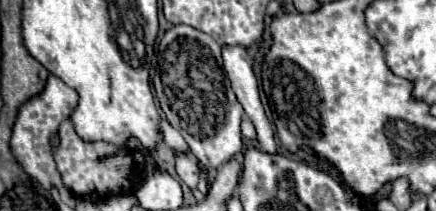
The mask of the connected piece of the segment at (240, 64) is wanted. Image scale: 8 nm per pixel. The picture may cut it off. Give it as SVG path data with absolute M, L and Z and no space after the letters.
M224 45L222 47L222 59L224 67L228 73L228 79L232 81L232 89L242 103L246 115L252 119L260 149L266 153L276 153L276 143L274 143L274 133L272 127L264 115L260 97L258 97L258 81L252 71L252 65L248 61L248 53L240 45Z

